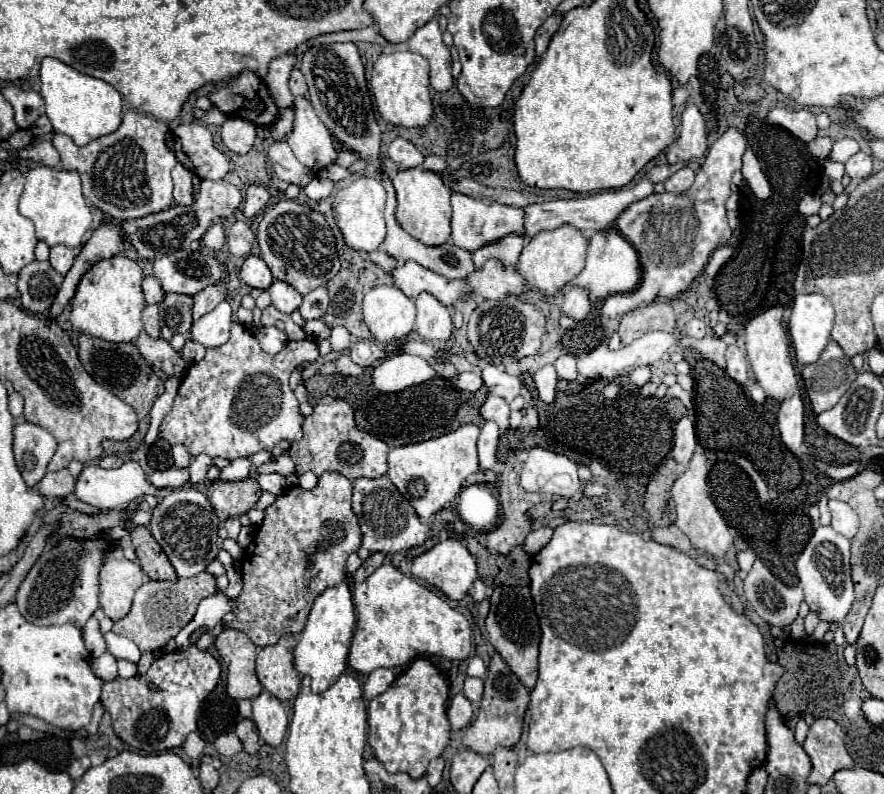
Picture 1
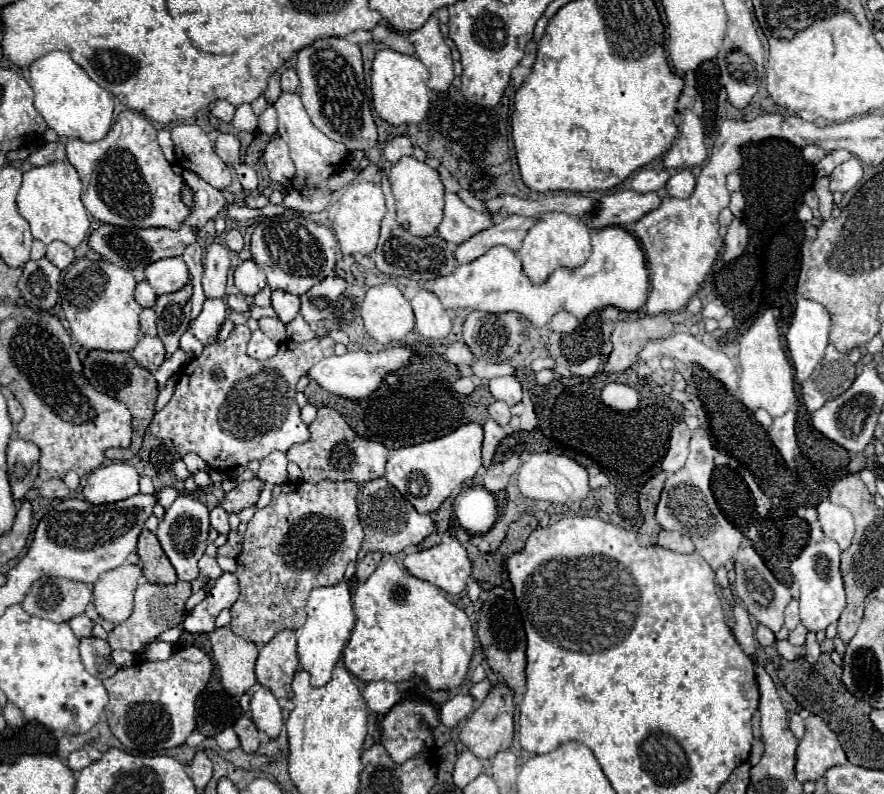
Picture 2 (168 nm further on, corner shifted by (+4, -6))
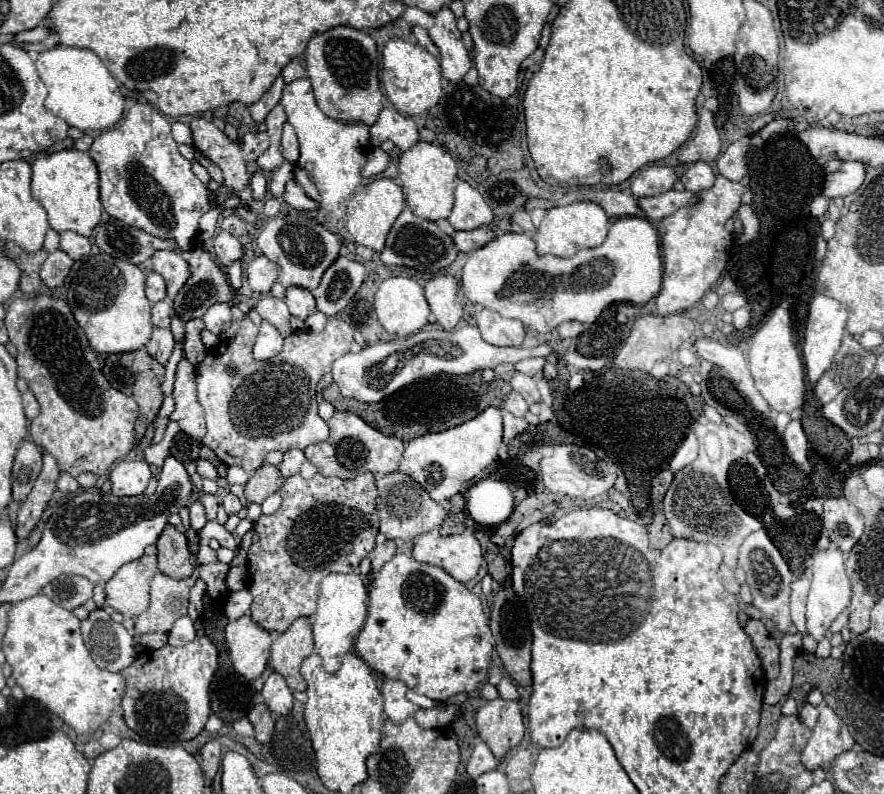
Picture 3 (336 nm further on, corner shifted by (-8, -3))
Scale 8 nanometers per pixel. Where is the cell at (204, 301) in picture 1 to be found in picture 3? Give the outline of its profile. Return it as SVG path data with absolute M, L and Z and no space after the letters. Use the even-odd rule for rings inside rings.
M218 232L214 238L214 252L220 264L228 266L234 260L238 260L242 256L242 242L238 236L230 234L230 232Z

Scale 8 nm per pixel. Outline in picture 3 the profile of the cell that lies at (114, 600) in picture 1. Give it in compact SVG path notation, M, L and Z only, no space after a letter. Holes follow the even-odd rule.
M156 554L124 564L106 584L106 604L124 616L140 616L148 608L150 580L156 572Z

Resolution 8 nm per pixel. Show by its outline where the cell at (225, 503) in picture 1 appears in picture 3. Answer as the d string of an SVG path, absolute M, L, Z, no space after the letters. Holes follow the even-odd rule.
M262 466L254 472L254 476L244 486L244 494L248 502L262 504L270 494L274 494L284 484L278 466Z

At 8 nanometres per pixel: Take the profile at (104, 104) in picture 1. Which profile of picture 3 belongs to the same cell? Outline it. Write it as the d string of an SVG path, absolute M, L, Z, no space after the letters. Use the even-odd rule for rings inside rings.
M54 46L38 54L36 68L38 68L40 80L48 88L44 106L58 118L66 120L70 126L80 128L84 132L106 130L106 128L112 128L122 118L124 96L116 80L108 72L108 68L92 50Z

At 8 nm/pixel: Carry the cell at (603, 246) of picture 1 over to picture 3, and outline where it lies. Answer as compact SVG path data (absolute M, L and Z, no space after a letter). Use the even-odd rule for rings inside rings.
M628 216L612 222L604 244L584 248L574 256L538 256L530 234L508 232L470 252L462 270L462 296L466 302L516 318L536 332L550 332L566 320L594 324L602 310L614 302L646 304L660 292L662 256L660 238L650 220Z

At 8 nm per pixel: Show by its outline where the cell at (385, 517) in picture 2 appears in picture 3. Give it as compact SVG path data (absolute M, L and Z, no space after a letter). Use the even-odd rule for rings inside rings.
M390 472L378 476L378 498L376 498L376 510L380 516L380 532L390 538L390 540L412 540L418 534L430 532L432 528L440 526L442 520L446 518L446 510L436 504L428 492L414 482L408 474L404 472Z

